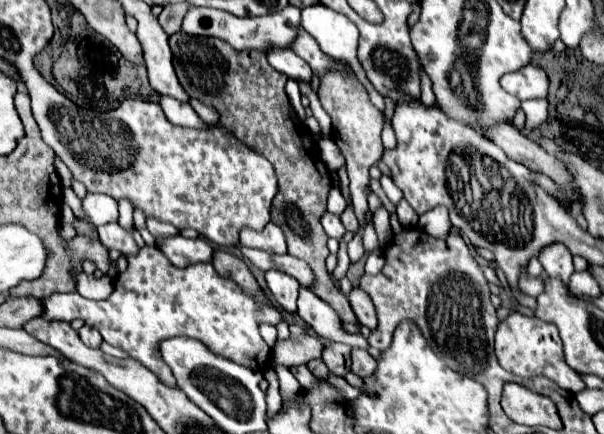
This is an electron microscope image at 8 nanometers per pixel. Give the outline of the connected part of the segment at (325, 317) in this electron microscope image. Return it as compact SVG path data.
M301 288L299 290L299 310L297 314L321 336L327 338L331 342L343 342L351 348L367 349L369 343L360 333L347 334L345 330L341 330L341 320L337 316L337 312L333 312L333 308L323 302L317 294L313 294L309 288Z

